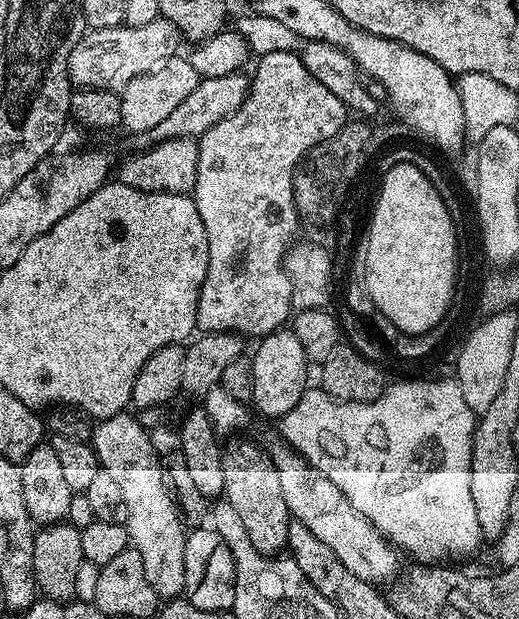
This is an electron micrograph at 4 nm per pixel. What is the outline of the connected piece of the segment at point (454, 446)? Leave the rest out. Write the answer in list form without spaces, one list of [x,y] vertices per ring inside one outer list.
[[[452,378],[389,383],[377,400],[365,404],[333,400],[323,387],[310,386],[298,398],[294,410],[278,420],[283,443],[330,478],[344,492],[350,506],[366,517],[389,544],[401,553],[421,556],[424,562],[440,562],[443,556],[464,556],[482,544],[474,497],[470,494],[472,436],[477,423],[477,415],[466,406],[466,398],[462,398],[462,390]]]

